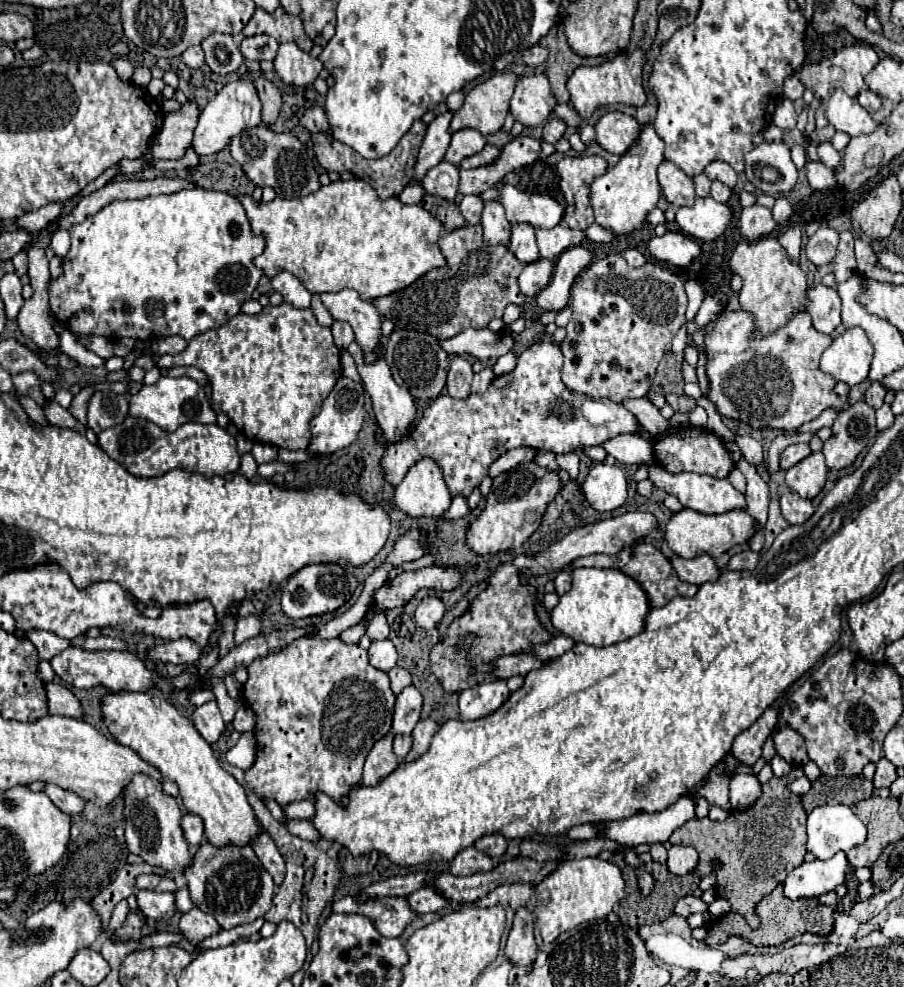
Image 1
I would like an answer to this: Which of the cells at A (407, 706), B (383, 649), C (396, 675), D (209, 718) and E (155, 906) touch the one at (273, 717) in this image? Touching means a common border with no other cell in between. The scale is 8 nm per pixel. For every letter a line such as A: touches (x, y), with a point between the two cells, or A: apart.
A: touches (392, 713)
B: touches (373, 665)
C: touches (389, 684)
D: apart
E: apart

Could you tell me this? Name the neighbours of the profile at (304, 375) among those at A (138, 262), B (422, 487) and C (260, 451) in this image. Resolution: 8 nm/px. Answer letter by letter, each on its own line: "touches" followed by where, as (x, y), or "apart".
A: touches (215, 328)
B: apart
C: touches (267, 443)

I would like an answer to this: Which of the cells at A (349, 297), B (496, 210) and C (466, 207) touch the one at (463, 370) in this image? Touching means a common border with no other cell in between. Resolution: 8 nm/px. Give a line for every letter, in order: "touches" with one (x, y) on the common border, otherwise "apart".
A: apart
B: apart
C: apart

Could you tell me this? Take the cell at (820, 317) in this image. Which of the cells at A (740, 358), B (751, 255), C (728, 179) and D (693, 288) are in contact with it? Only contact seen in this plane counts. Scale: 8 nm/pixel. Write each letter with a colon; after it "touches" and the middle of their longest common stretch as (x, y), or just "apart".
A: touches (813, 325)
B: touches (805, 298)
C: apart
D: apart

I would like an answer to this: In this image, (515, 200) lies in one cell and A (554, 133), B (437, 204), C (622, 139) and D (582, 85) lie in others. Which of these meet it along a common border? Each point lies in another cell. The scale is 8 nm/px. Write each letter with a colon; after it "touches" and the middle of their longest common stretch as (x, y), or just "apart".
A: apart
B: apart
C: apart
D: apart

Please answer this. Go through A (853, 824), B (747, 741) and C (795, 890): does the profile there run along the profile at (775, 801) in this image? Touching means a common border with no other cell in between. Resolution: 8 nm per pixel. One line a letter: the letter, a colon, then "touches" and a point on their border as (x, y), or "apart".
A: touches (806, 832)
B: apart
C: touches (791, 871)

